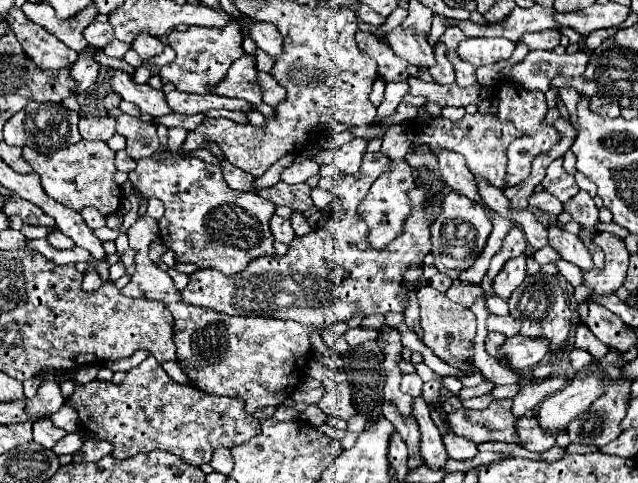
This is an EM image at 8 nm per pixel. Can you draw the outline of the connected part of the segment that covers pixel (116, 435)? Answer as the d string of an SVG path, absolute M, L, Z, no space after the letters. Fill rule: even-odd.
M151 356L131 368L121 384L99 380L75 384L65 406L77 412L81 428L87 434L95 440L111 442L111 454L121 460L137 456L139 452L167 450L179 454L187 464L199 466L211 460L217 446L233 448L261 432L259 420L245 412L243 400L213 396L195 386L179 384Z

